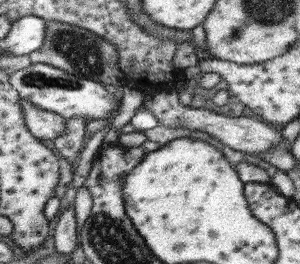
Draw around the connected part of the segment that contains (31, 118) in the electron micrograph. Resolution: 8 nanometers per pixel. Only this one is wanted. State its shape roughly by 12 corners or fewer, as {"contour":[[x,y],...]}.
{"contour":[[26,98],[26,125],[40,138],[56,141],[67,119]]}

